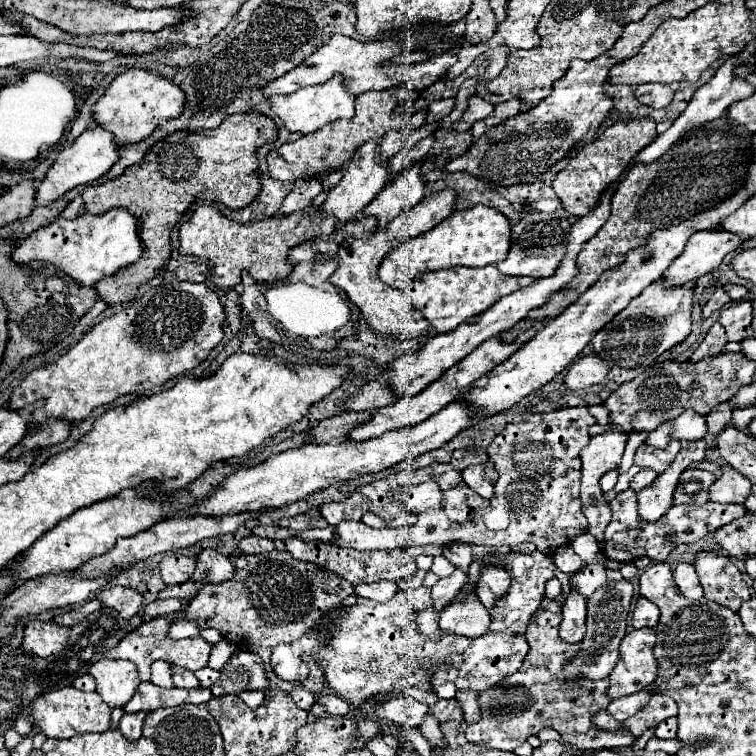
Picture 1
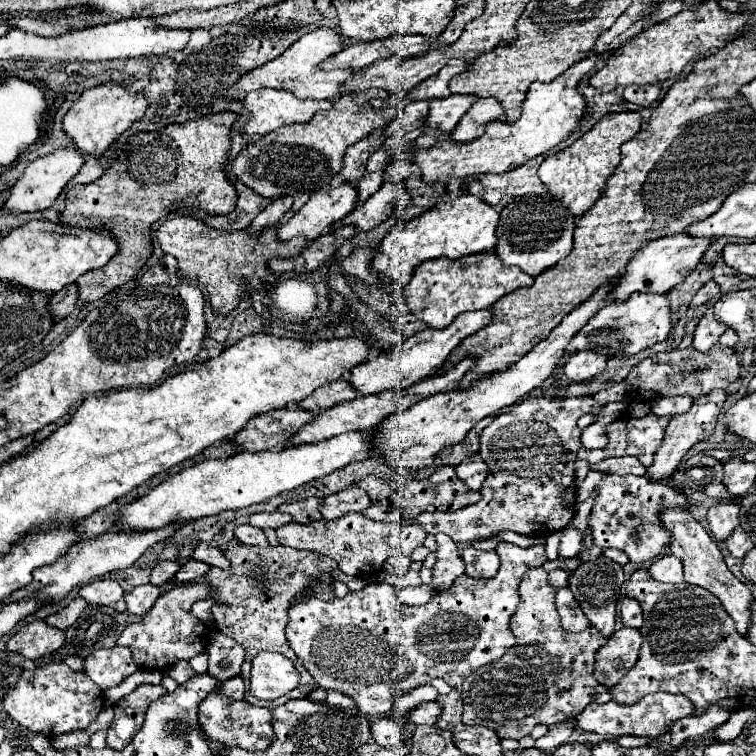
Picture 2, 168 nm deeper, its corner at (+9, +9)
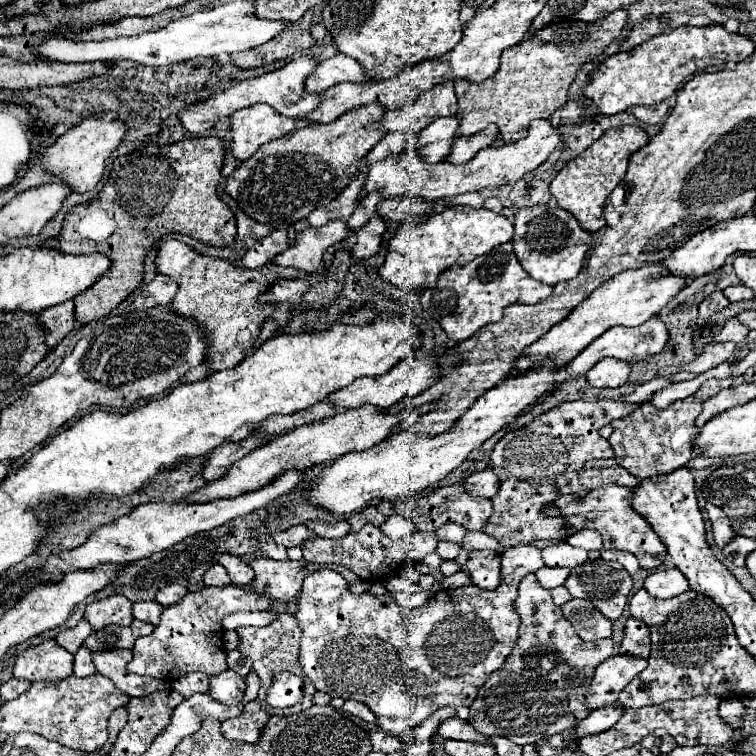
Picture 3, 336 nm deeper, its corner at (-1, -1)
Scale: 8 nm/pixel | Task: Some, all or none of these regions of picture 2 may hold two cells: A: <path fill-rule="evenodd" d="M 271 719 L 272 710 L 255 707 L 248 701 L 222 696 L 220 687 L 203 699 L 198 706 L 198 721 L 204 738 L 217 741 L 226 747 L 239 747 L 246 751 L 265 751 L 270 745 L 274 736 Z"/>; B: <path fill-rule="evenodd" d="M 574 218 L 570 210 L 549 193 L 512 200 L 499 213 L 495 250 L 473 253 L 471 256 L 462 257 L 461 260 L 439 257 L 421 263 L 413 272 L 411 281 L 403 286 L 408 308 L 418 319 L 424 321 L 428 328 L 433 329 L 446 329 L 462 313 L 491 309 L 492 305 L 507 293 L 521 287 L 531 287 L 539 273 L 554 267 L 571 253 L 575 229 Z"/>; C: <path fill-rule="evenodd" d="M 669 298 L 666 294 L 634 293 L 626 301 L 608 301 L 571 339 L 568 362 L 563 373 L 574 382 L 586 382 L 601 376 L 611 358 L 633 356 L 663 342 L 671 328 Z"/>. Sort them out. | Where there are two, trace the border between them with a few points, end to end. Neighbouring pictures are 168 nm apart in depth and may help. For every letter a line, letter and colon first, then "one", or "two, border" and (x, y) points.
A: one
B: two, border (495, 250), (495, 254), (504, 264), (518, 266), (534, 278)
C: two, border (572, 352), (589, 349), (599, 352), (609, 359)

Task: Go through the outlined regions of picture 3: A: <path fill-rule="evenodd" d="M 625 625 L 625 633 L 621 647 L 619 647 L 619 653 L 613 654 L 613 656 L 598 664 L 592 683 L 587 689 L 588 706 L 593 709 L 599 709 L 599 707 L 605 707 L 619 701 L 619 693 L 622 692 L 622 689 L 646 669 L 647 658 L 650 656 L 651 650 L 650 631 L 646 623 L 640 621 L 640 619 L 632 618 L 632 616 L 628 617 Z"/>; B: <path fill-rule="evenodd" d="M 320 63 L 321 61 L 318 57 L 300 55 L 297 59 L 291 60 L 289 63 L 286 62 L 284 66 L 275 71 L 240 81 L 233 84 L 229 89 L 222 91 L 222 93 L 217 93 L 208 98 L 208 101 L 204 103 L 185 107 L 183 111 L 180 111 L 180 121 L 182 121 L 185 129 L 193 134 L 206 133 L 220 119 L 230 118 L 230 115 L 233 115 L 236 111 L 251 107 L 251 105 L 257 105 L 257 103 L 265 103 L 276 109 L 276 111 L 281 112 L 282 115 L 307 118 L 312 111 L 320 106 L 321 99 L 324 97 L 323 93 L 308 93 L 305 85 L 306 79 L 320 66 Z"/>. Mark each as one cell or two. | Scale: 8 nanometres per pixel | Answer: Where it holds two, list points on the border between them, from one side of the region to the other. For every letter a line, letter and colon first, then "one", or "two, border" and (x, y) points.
A: two, border (618, 653), (634, 654), (642, 656), (646, 660)
B: one

